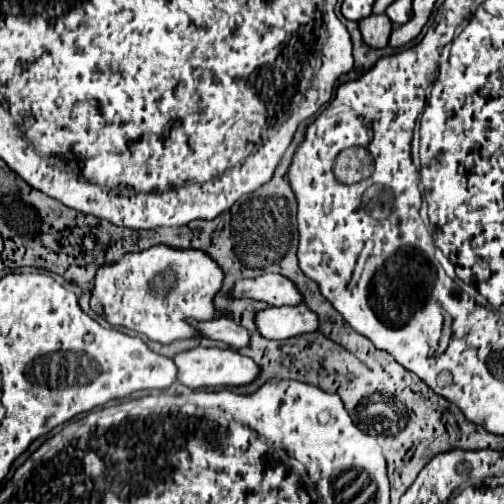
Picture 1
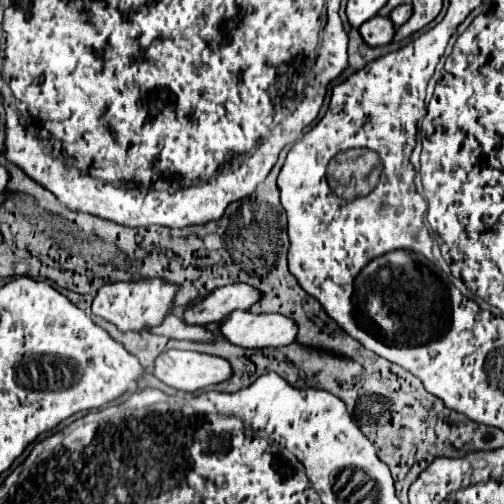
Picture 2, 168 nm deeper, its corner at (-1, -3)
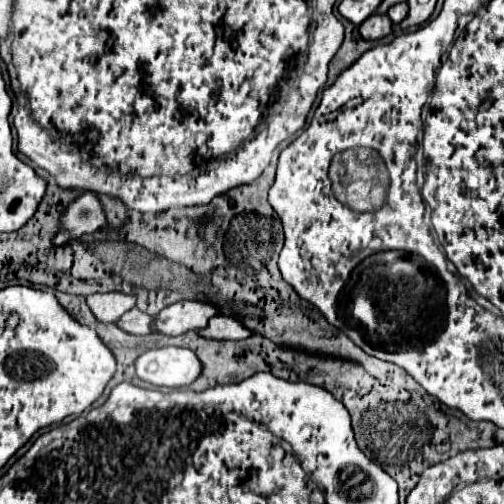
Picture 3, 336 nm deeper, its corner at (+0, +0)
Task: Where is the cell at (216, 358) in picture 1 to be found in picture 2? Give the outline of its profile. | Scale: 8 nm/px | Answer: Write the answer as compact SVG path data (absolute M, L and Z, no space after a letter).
M171 350L155 358L151 374L175 390L197 392L231 378L231 366L217 356Z

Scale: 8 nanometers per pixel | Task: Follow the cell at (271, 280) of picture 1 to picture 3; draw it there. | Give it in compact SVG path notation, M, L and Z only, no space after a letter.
M178 301L156 315L154 329L164 335L182 335L190 329L198 331L218 315L218 305L208 301Z

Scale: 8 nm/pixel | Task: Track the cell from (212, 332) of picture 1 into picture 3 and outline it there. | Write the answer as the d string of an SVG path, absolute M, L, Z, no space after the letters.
M130 309L128 313L124 313L120 317L118 327L132 335L150 335L150 333L154 333L152 323L154 323L154 317L142 313L140 309Z

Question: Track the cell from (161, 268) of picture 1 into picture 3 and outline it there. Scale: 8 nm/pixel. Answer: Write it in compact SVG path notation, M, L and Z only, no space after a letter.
M122 291L94 293L86 299L86 303L98 321L118 323L118 317L122 317L122 313L136 307L136 295L128 295Z

